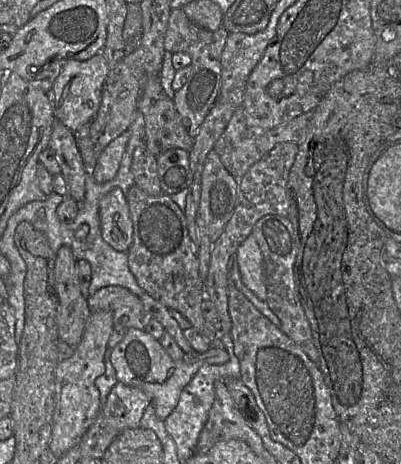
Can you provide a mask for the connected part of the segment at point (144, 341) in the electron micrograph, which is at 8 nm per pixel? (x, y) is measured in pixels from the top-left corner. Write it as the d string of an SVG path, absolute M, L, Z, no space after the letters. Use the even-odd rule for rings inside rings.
M128 328L122 340L112 349L111 363L119 382L143 390L150 398L156 415L165 420L176 406L181 391L189 383L198 369L207 364L224 364L229 360L222 346L212 345L205 352L185 353L180 360L172 359L159 340L144 329Z

